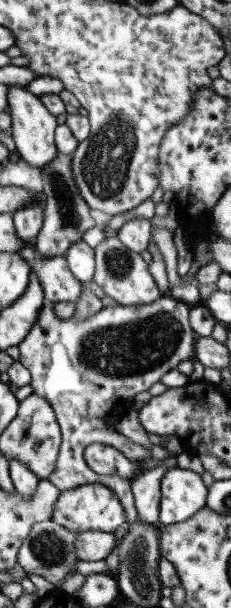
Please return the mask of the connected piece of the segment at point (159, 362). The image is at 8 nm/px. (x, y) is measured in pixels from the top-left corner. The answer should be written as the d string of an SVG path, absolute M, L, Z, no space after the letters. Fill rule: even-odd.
M166 294L153 300L145 306L123 306L101 308L99 312L87 319L57 318L51 308L52 304L45 302L33 326L27 331L25 338L17 344L19 351L18 363L23 365L29 374L29 385L32 392L43 397L53 413L60 428L60 446L56 456L55 467L45 479L58 491L77 488L81 485L99 483L106 486L119 499L125 513L125 522L113 532L113 548L119 539L125 535L129 523L136 520L136 510L132 498L130 479L110 477L95 474L84 461L84 449L93 443L113 447L121 452L127 460L138 462L149 450L143 449L119 434L99 434L101 432L115 432L113 422L109 422L109 406L113 402L123 402L125 398L133 398L139 392L147 391L149 386L160 380L165 372L175 369L179 362L193 359L194 342L197 337L209 337L215 319L203 304L190 307Z

